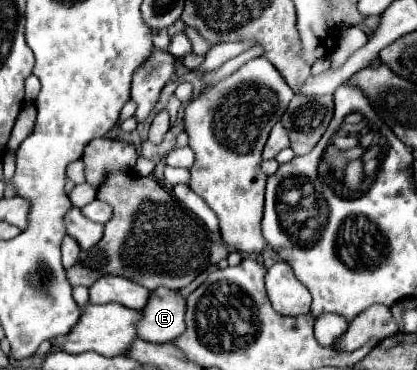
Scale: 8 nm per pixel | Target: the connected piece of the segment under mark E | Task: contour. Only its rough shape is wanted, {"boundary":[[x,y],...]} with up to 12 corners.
{"boundary":[[177,290],[151,292],[139,338],[173,342],[185,332],[187,302]]}

